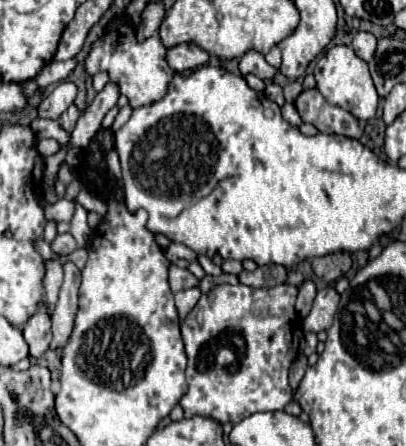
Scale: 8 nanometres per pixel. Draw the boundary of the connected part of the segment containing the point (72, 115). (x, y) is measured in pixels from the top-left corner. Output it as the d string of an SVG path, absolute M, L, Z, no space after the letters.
M72 104L72 106L70 106L70 108L68 108L60 118L58 118L58 124L60 124L66 132L72 132L80 116L82 116L82 110L80 110L78 106L74 106L74 104Z

